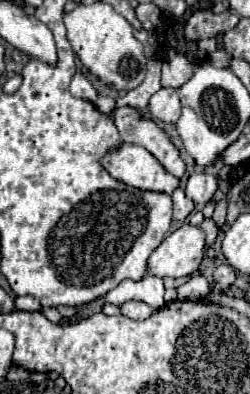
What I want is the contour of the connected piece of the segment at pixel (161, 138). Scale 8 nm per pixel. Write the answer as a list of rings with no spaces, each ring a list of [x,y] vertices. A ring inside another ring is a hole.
[[[129,106],[117,108],[115,126],[123,138],[123,142],[135,142],[149,150],[159,164],[173,174],[175,178],[183,178],[185,162],[179,156],[179,150],[171,142],[165,128],[161,128],[153,120],[141,120],[141,112]]]

